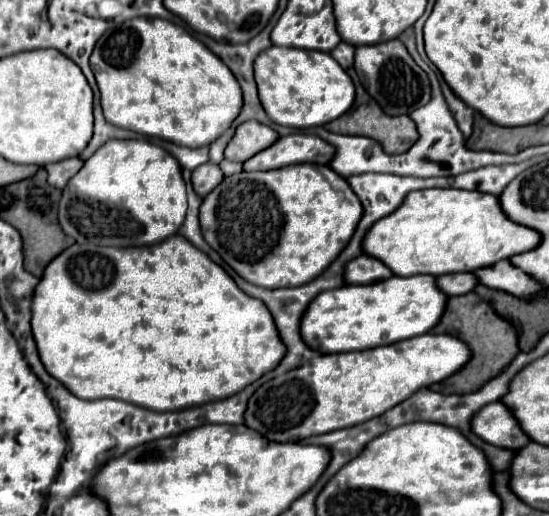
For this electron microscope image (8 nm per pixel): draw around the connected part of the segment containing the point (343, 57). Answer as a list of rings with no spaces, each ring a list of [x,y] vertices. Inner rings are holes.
[[[342,41],[342,43],[332,51],[332,57],[334,57],[344,69],[350,69],[350,67],[354,65],[354,51],[356,51],[354,45]]]

